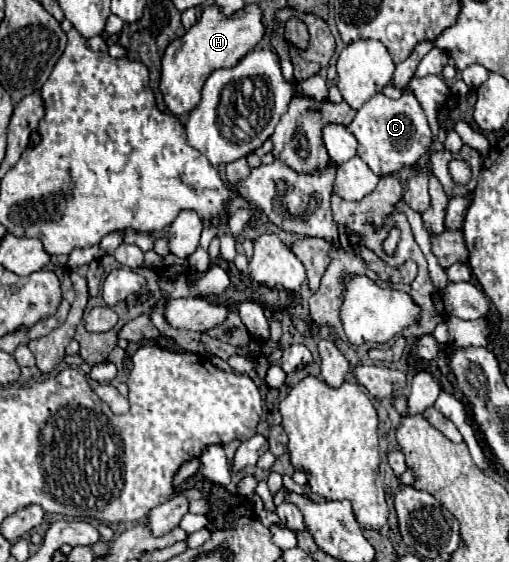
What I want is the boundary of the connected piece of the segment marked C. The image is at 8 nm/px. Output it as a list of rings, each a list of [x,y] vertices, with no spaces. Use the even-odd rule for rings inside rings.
[[[406,90],[398,100],[378,92],[358,110],[356,118],[348,124],[348,130],[358,140],[358,156],[376,176],[396,174],[402,168],[414,166],[418,158],[432,146],[432,130],[428,126],[426,114],[410,90]]]

